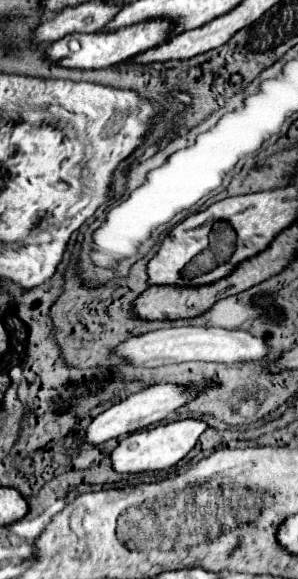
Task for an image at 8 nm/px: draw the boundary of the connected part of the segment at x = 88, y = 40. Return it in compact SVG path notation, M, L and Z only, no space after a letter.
M148 20L148 22L140 22L134 26L122 28L118 32L68 34L62 40L58 40L46 48L46 58L62 68L94 68L94 70L108 68L108 66L124 62L130 56L136 56L138 52L164 44L168 40L168 28L170 28L170 24L166 20Z

